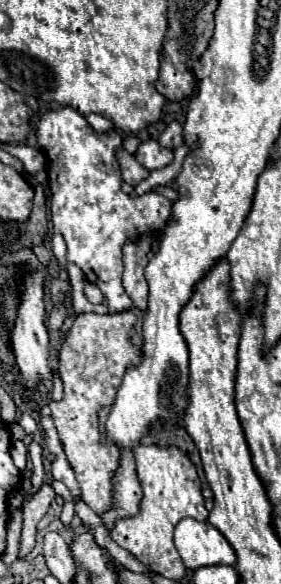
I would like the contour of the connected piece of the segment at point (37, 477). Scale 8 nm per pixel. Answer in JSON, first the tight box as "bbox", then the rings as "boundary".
{"bbox":[25,443,43,499],"boundary":[[[39,443],[29,445],[29,457],[31,457],[31,463],[33,463],[33,477],[31,477],[33,491],[27,493],[25,499],[29,499],[37,491],[37,487],[43,483],[43,449],[41,449]]]}

